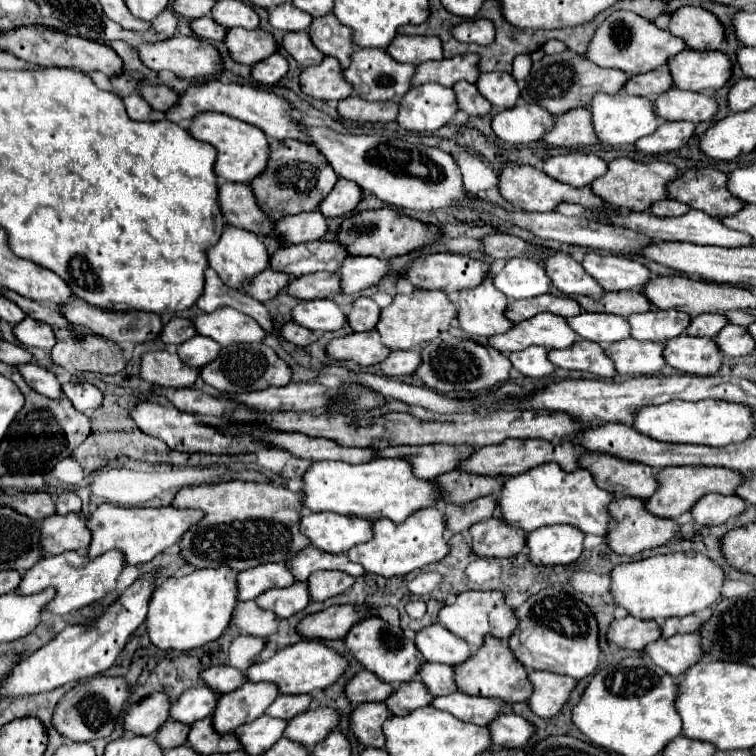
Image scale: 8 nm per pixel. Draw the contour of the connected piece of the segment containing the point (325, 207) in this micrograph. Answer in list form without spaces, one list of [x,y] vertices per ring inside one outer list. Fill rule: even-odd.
[[[340,178],[334,186],[334,192],[326,196],[326,200],[318,206],[318,210],[328,218],[346,216],[352,214],[360,202],[362,202],[362,188],[350,180]]]

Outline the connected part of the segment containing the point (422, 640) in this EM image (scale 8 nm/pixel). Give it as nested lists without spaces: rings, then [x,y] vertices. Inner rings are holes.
[[[440,624],[422,628],[416,634],[416,646],[426,662],[442,662],[458,666],[472,656],[472,646],[460,640],[456,634],[448,632]]]

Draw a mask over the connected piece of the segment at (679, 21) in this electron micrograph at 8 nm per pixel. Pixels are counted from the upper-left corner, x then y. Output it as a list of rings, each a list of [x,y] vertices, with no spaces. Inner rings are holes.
[[[678,8],[670,18],[670,32],[686,40],[692,50],[720,50],[726,44],[724,24],[704,8]]]

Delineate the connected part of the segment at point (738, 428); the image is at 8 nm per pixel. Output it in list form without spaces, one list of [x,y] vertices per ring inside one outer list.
[[[670,400],[660,406],[646,406],[634,416],[634,430],[640,434],[672,444],[704,444],[704,446],[726,446],[746,440],[754,434],[752,408],[732,404],[724,400]]]

